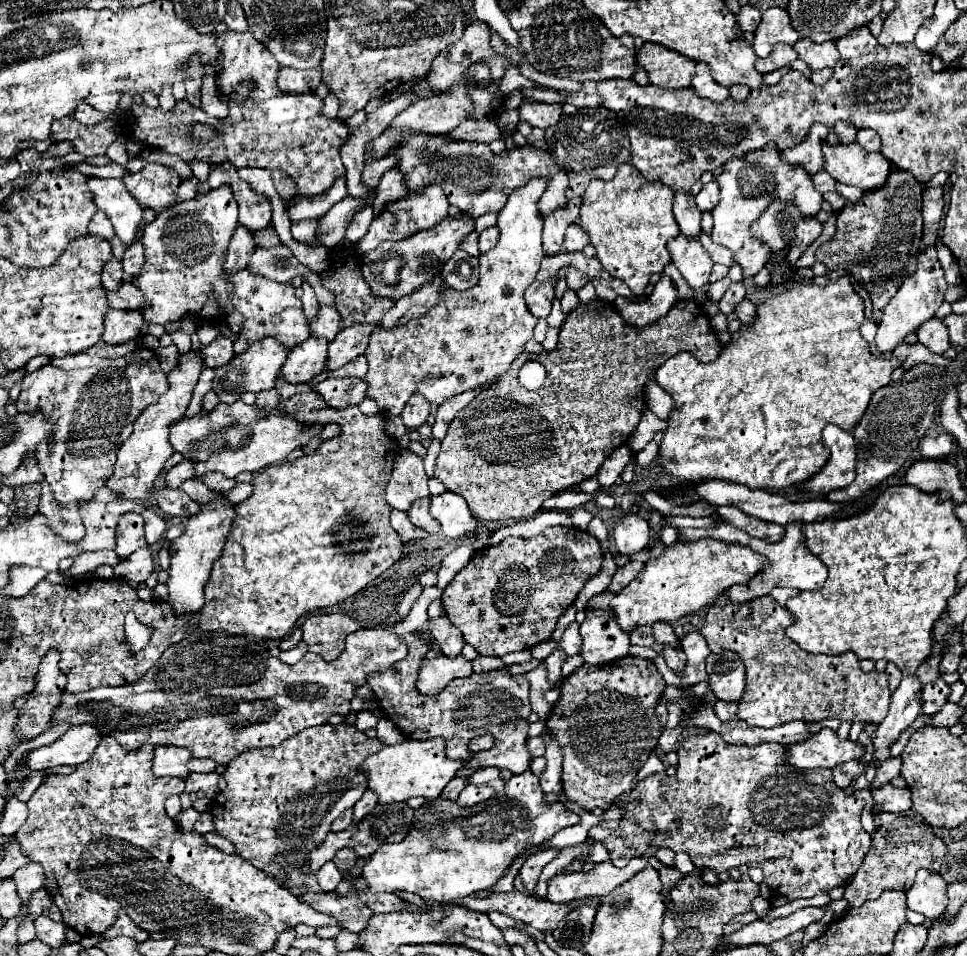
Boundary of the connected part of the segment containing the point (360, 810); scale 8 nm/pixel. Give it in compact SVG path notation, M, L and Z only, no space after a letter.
M367 790L367 792L361 796L361 800L353 806L353 812L355 812L355 820L353 820L353 822L361 822L361 820L375 808L375 804L377 804L375 794L371 794L371 790Z

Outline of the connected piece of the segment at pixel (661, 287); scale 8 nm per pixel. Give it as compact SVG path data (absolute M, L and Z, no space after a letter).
M663 274L661 280L655 284L653 294L647 300L635 302L625 296L617 296L615 308L621 312L621 316L625 318L625 322L629 326L643 328L643 326L655 322L655 318L663 316L675 302L677 302L677 286L673 284L673 280L669 276Z

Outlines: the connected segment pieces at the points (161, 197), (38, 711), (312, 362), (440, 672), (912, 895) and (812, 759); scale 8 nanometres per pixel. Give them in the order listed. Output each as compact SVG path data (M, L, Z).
M149 162L141 172L127 174L123 182L143 208L161 212L179 202L177 188L181 184L181 176L167 166Z
M49 650L49 654L39 664L37 686L27 696L27 702L17 716L15 732L19 734L19 742L29 742L47 730L53 712L59 708L65 684L67 678L59 670L59 654Z
M307 338L287 356L285 366L281 368L283 378L291 384L309 382L321 374L327 366L327 340L325 338Z
M429 648L419 674L417 674L417 690L423 696L435 696L439 694L453 678L463 678L471 674L471 662L463 660L463 656L457 656L455 660L447 658L435 648Z
M921 868L907 892L907 906L913 912L937 920L947 908L947 882L939 874L931 874Z
M825 728L805 742L791 744L787 762L795 768L835 768L843 762L861 758L863 754L865 746L849 738L839 740L837 732Z

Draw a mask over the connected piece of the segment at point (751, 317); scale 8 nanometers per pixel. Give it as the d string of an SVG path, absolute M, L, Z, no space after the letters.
M743 298L743 300L737 304L735 314L739 316L739 320L741 320L745 326L751 324L751 322L755 322L755 318L757 318L757 314L755 314L755 306L753 306L747 298Z

